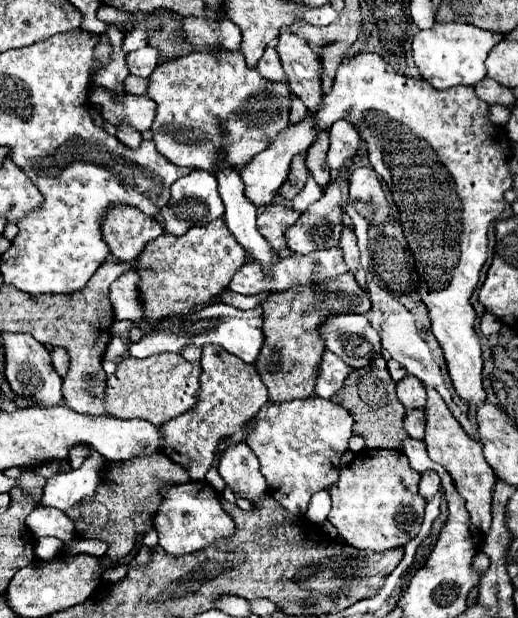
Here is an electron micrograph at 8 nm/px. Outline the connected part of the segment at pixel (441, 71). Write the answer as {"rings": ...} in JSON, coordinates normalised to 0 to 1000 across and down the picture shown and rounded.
{"rings":[[[838,37],[822,50],[807,50],[795,63],[795,92],[822,128],[842,144],[869,144],[880,138],[915,138],[938,125],[938,92],[965,66],[961,53],[934,50],[903,37]]]}

